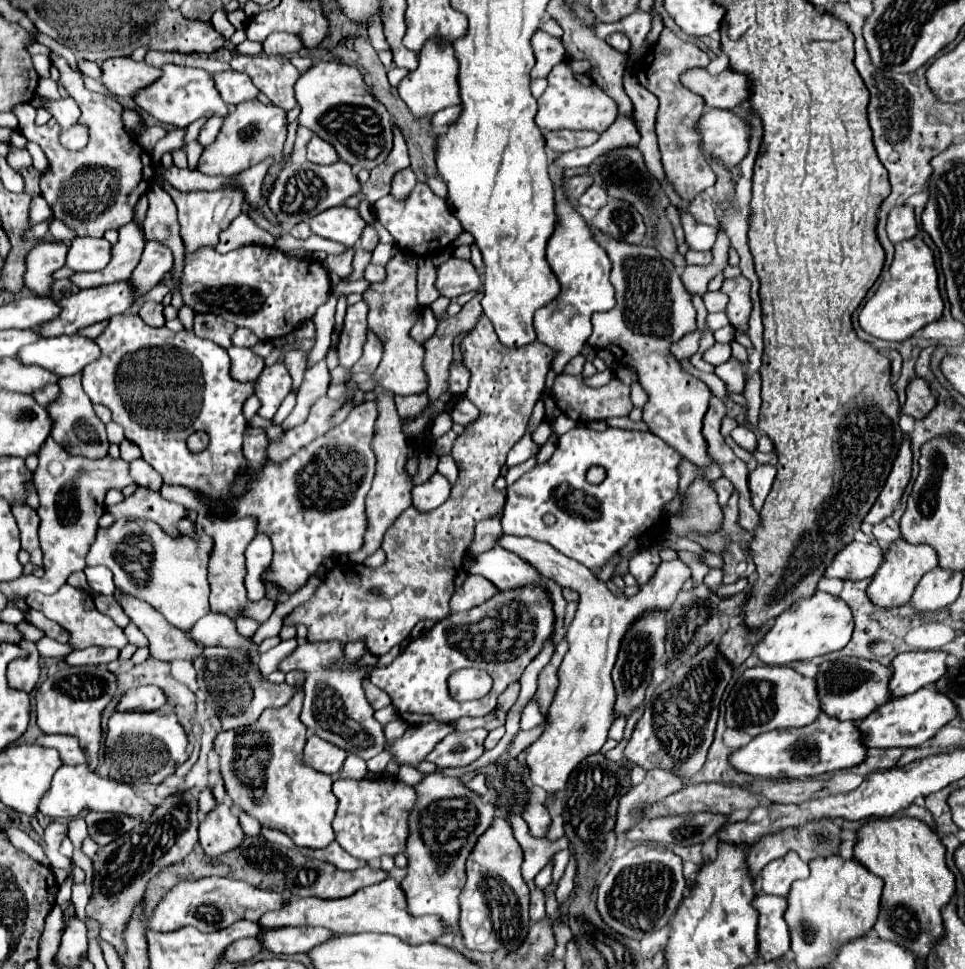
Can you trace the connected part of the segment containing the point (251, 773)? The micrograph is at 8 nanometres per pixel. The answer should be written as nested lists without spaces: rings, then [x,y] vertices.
[[[290,671],[286,673],[286,683],[296,687],[296,693],[286,705],[262,711],[258,723],[250,727],[222,731],[216,737],[214,751],[220,755],[224,787],[234,805],[256,817],[262,827],[286,833],[296,845],[320,849],[334,841],[332,819],[336,813],[336,797],[332,793],[332,777],[320,775],[320,771],[302,763],[306,745],[306,725],[300,721],[304,675]]]

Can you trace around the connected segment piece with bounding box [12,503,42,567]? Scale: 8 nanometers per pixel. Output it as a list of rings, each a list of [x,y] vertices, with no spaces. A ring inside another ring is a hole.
[[[22,503],[20,507],[14,505],[12,513],[16,517],[18,529],[20,529],[20,539],[22,539],[22,549],[30,551],[32,563],[38,567],[42,565],[42,551],[38,545],[38,515],[32,507]]]

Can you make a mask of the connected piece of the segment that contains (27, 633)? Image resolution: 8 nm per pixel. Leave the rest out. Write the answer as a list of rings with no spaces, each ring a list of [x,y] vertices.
[[[22,621],[22,623],[18,623],[16,625],[18,629],[20,629],[20,633],[28,639],[28,641],[38,641],[40,637],[44,637],[44,633],[40,631],[40,629],[34,629],[30,623],[26,623],[26,621]]]

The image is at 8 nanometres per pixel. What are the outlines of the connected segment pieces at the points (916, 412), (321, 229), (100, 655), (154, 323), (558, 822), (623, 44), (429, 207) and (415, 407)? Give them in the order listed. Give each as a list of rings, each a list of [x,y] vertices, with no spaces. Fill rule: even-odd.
[[[916,377],[906,389],[906,405],[902,407],[902,413],[914,419],[924,419],[934,407],[936,407],[936,397],[932,395],[928,383]]]
[[[332,207],[330,211],[324,211],[310,219],[312,233],[334,239],[346,247],[354,247],[360,241],[362,229],[366,227],[366,221],[360,217],[358,209],[350,207]]]
[[[88,647],[82,651],[72,651],[64,657],[68,665],[108,665],[110,661],[118,659],[118,649],[102,649],[102,647]]]
[[[144,303],[144,307],[140,309],[140,317],[142,317],[150,327],[162,327],[162,325],[164,325],[162,309],[164,309],[162,303]]]
[[[558,815],[558,817],[552,817],[552,825],[550,825],[550,831],[548,831],[548,839],[550,841],[556,841],[560,837],[564,837],[564,821]]]
[[[612,33],[612,35],[608,35],[606,37],[606,43],[612,45],[620,53],[626,53],[630,49],[630,39],[624,33]]]
[[[418,183],[406,201],[396,201],[390,195],[378,199],[374,203],[374,215],[388,229],[388,233],[394,237],[394,241],[400,249],[406,249],[406,251],[412,251],[418,255],[428,253],[430,241],[434,241],[438,235],[444,235],[444,247],[446,247],[464,231],[462,225],[458,223],[458,219],[452,215],[448,203],[444,199],[436,197],[430,191],[430,187],[424,183]]]
[[[422,393],[422,395],[410,395],[410,397],[396,395],[394,399],[396,399],[396,407],[398,407],[398,413],[400,413],[404,423],[420,417],[424,407],[428,405],[428,395],[426,393]]]

